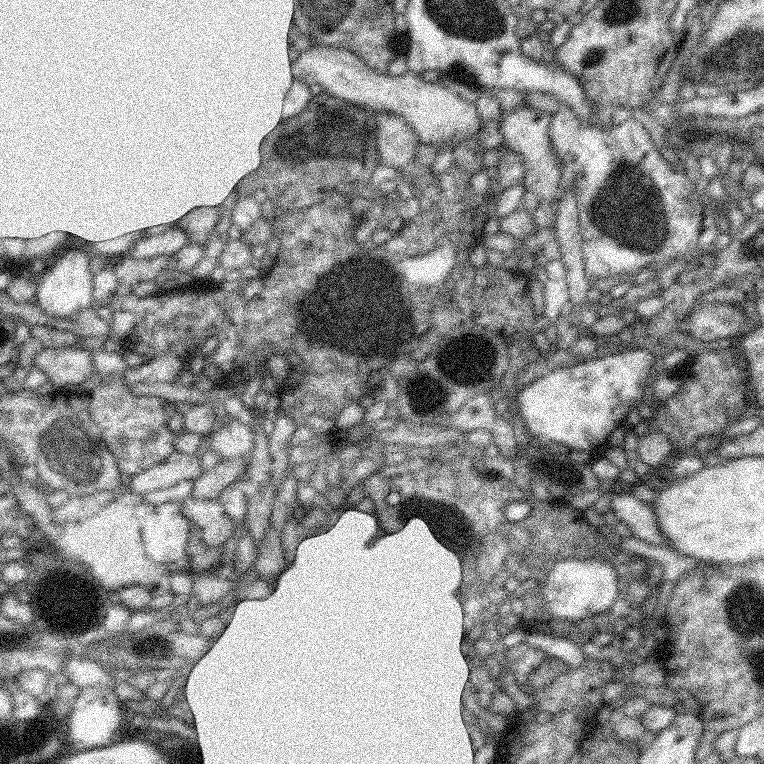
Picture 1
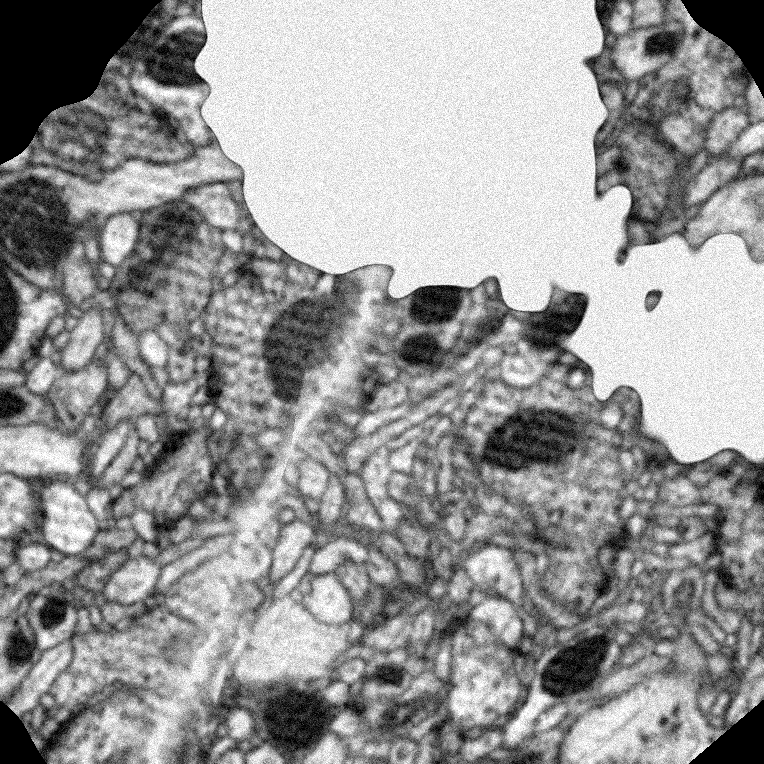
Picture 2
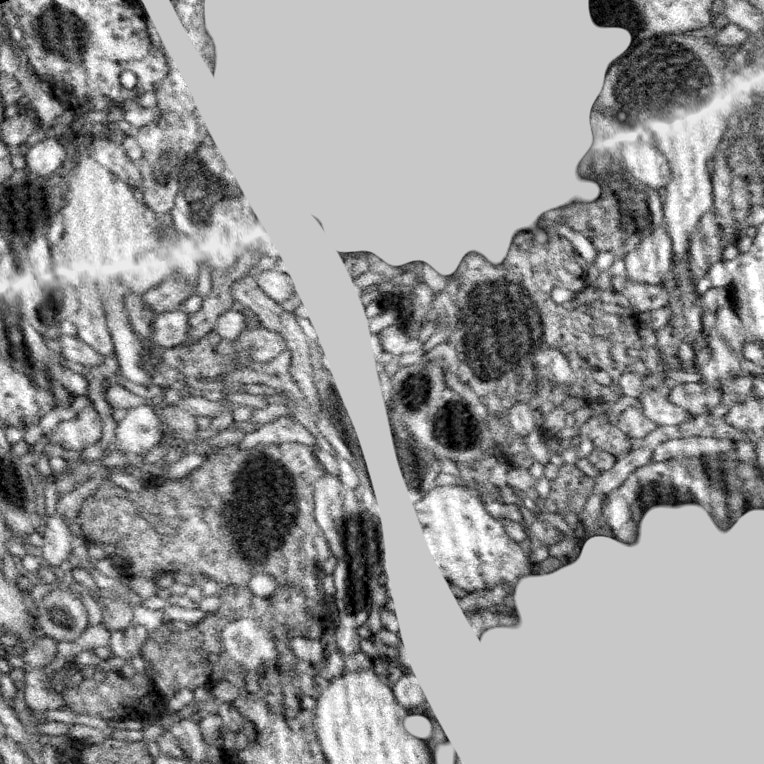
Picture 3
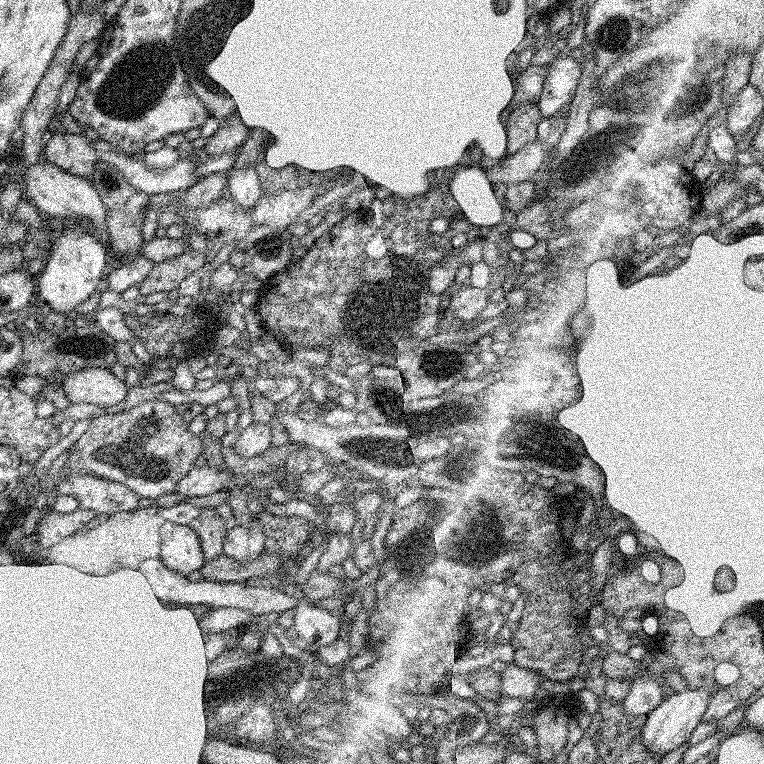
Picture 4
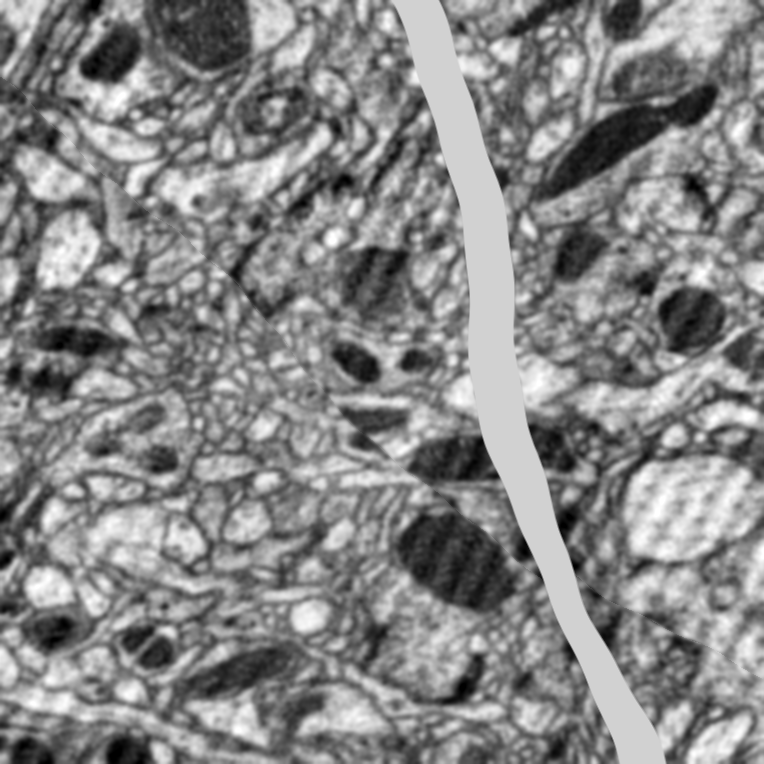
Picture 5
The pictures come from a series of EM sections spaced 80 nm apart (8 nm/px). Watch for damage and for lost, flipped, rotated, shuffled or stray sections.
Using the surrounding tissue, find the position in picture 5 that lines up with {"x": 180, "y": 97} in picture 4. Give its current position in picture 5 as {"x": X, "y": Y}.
{"x": 161, "y": 64}

